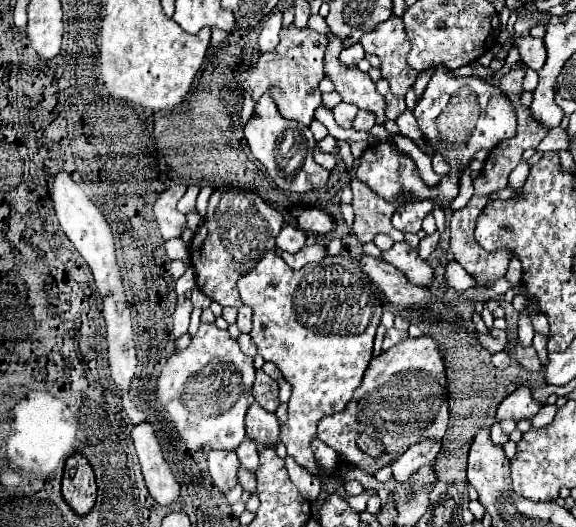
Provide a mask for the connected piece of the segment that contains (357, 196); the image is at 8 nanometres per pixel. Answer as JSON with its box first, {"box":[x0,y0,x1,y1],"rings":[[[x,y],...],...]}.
{"box":[352,179,412,243],"rings":[[[358,179],[352,181],[352,191],[354,191],[354,199],[352,199],[354,225],[352,225],[352,231],[361,243],[374,241],[374,237],[378,233],[390,235],[394,242],[404,240],[404,233],[395,229],[390,219],[402,203],[412,201],[410,193],[400,193],[396,197],[396,201],[390,203],[390,201],[378,197],[368,185],[364,185]]]}

